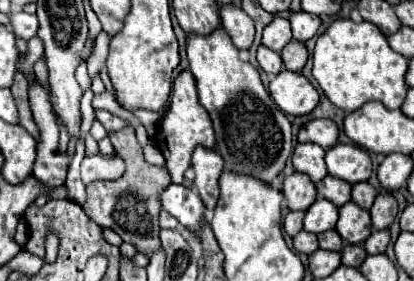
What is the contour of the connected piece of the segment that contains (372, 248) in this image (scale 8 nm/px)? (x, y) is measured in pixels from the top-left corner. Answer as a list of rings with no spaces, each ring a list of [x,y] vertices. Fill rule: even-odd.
[[[373,230],[371,236],[365,240],[367,254],[383,254],[389,244],[389,230]]]

